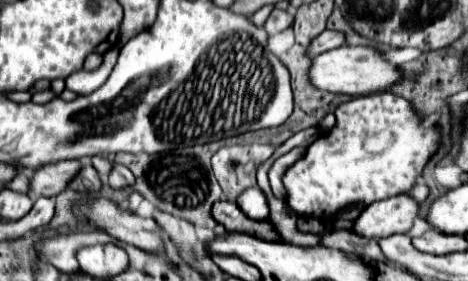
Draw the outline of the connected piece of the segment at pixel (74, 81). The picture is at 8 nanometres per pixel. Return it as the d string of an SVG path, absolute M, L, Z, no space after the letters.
M114 47L114 49L104 53L104 63L98 69L94 69L94 71L80 69L80 71L68 75L66 77L66 87L70 91L74 91L76 95L88 95L88 93L96 91L110 77L110 73L116 65L116 59L118 59L118 49Z

